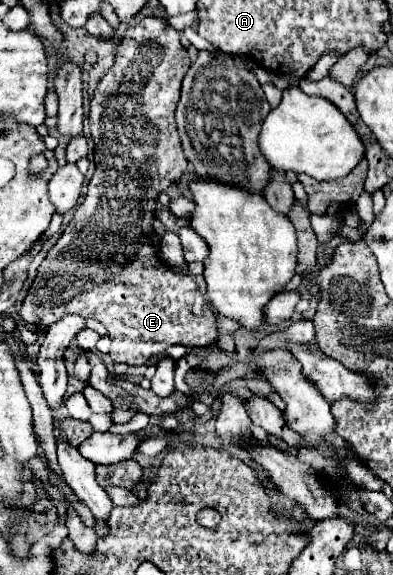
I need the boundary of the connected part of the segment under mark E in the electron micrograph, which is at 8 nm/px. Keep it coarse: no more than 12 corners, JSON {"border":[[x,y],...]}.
{"border":[[150,16],[90,100],[96,172],[20,310],[102,322],[112,362],[208,346],[152,242],[188,166],[190,58]]}

